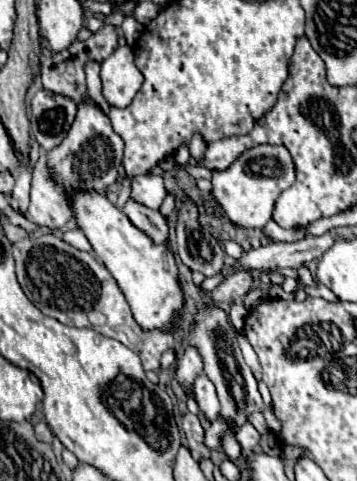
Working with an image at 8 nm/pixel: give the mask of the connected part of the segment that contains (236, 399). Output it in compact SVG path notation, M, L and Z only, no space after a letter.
M207 305L207 307L197 311L195 321L197 321L197 327L191 333L191 345L195 345L199 349L203 363L205 363L205 373L217 387L217 395L219 395L219 401L221 401L219 419L231 423L231 429L221 437L221 445L217 447L217 451L223 453L229 461L237 463L239 459L243 459L243 453L241 453L241 445L235 437L235 433L237 433L235 425L243 425L261 401L261 395L259 395L259 389L257 389L257 379L253 377L249 365L243 361L241 349L239 349L237 339L235 339L235 329L227 321L225 311L221 311L215 305Z

